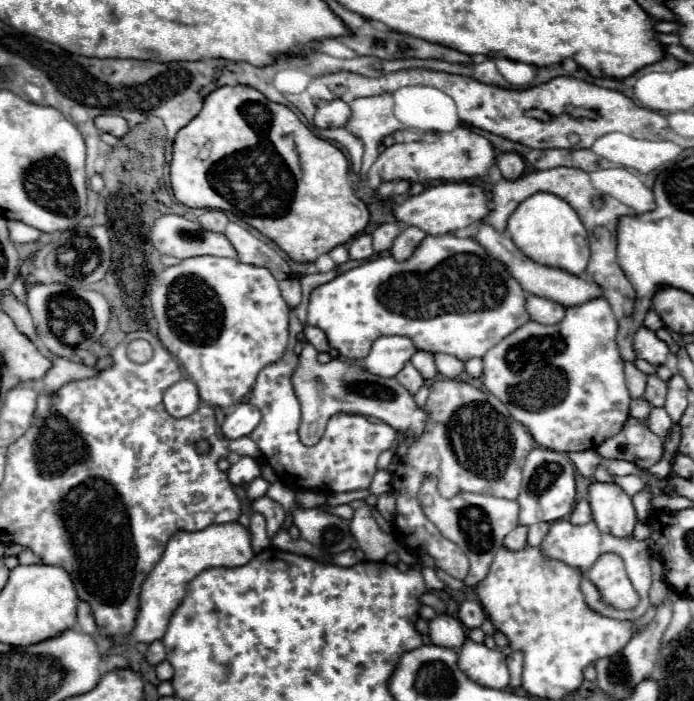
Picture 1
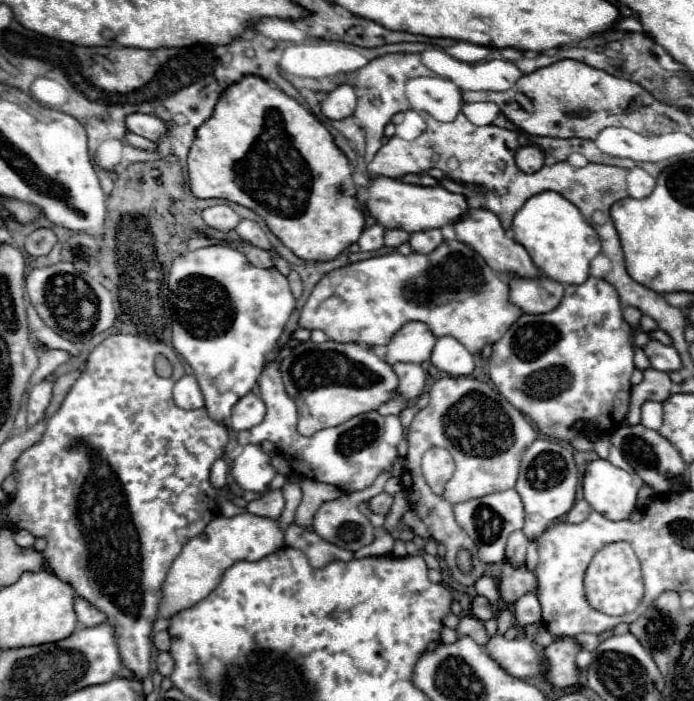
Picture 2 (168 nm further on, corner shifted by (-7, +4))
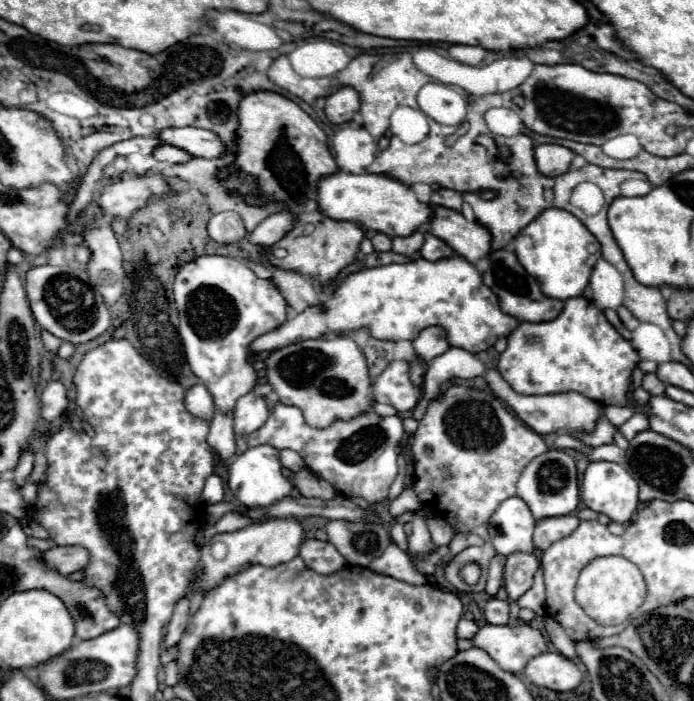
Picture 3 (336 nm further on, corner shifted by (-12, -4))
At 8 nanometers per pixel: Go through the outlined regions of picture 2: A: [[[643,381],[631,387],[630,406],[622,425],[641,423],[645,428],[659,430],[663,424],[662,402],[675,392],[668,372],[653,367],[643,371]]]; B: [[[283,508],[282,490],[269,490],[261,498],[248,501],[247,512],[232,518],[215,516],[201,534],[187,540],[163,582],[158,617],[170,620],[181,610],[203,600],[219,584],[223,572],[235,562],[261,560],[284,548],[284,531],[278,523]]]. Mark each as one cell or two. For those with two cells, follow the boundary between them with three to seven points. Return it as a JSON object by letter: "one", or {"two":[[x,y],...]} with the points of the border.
{"A":{"two":[[661,403],[654,400],[646,400],[639,409],[640,422]]},"B":{"two":[[247,512],[271,517],[277,521]]}}

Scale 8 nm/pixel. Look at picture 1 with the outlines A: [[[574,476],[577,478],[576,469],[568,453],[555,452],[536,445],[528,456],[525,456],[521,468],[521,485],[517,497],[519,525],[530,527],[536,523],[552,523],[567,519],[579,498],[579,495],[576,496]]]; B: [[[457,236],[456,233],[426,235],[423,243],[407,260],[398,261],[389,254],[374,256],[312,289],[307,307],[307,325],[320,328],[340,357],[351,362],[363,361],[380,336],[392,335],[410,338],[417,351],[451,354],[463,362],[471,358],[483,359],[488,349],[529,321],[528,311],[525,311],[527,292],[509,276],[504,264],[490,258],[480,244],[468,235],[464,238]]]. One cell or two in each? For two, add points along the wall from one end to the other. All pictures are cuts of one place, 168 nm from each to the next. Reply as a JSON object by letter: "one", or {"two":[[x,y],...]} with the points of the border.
{"A":"one","B":"one"}

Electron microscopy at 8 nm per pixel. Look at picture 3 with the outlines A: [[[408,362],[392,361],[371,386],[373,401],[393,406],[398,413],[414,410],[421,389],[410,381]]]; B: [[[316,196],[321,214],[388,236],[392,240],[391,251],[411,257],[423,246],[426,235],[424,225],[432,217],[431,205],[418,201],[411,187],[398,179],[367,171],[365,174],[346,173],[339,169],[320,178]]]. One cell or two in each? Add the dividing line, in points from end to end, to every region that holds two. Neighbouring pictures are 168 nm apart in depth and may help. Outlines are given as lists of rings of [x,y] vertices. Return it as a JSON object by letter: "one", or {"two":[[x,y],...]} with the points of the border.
{"A":"one","B":{"two":[[423,226],[418,227],[408,235],[395,235],[391,239]]}}

